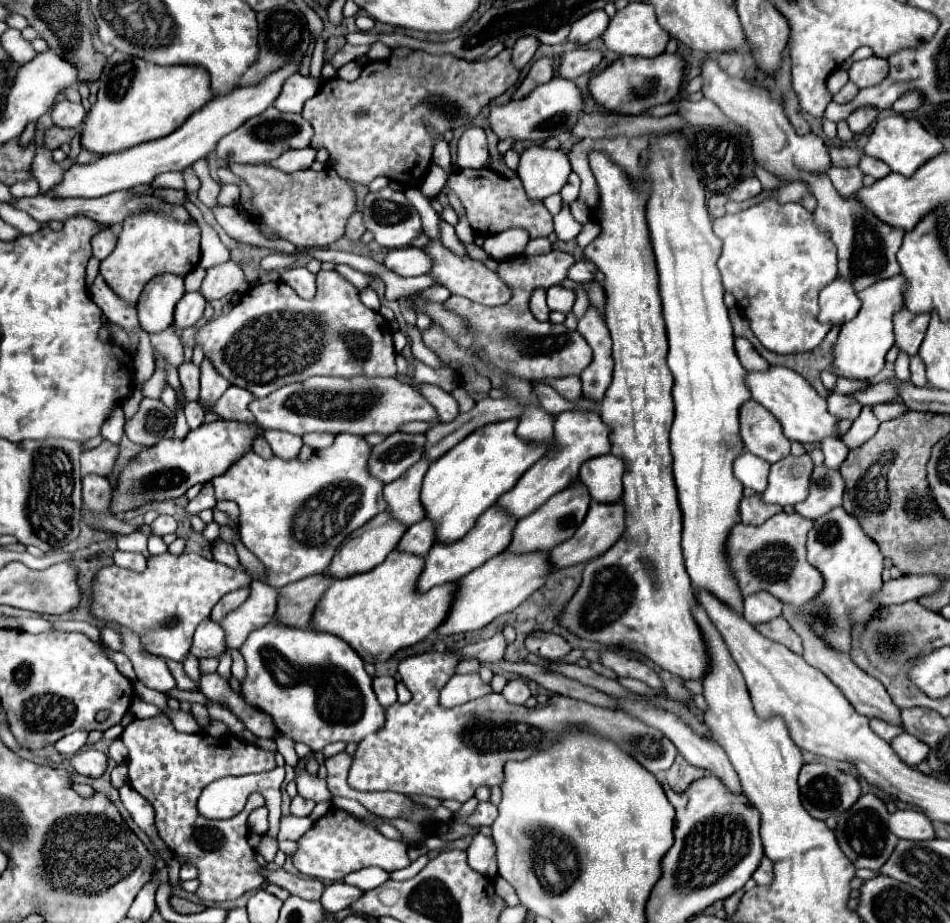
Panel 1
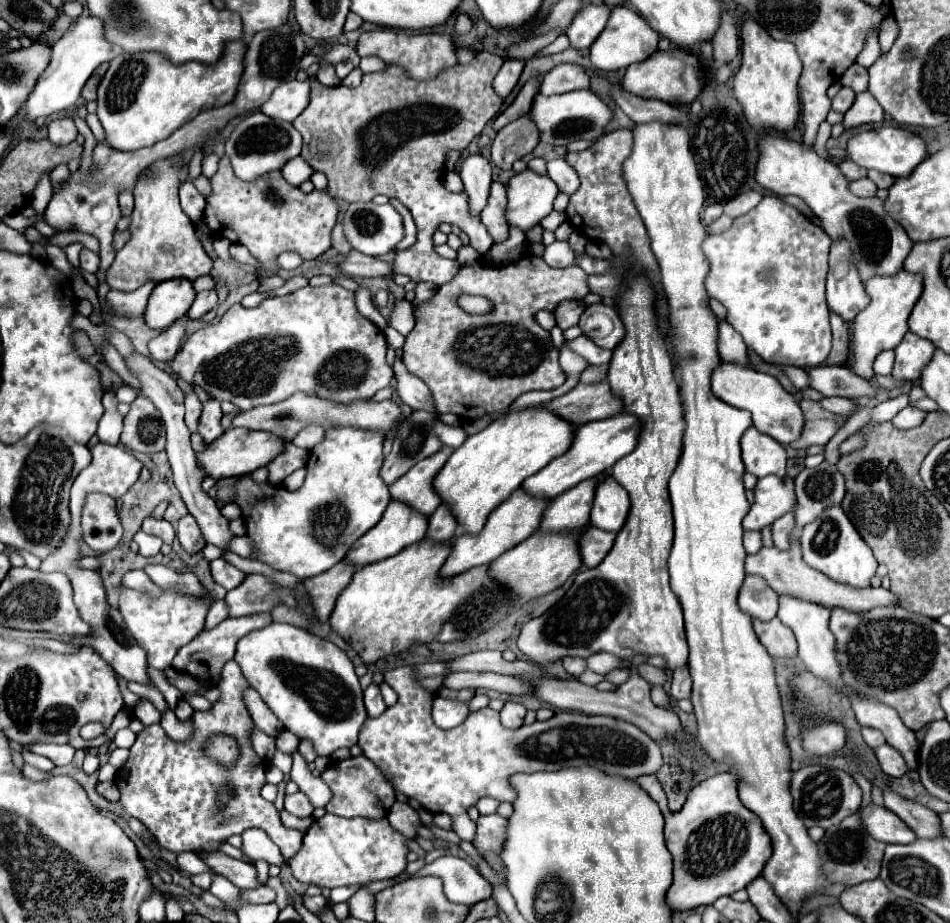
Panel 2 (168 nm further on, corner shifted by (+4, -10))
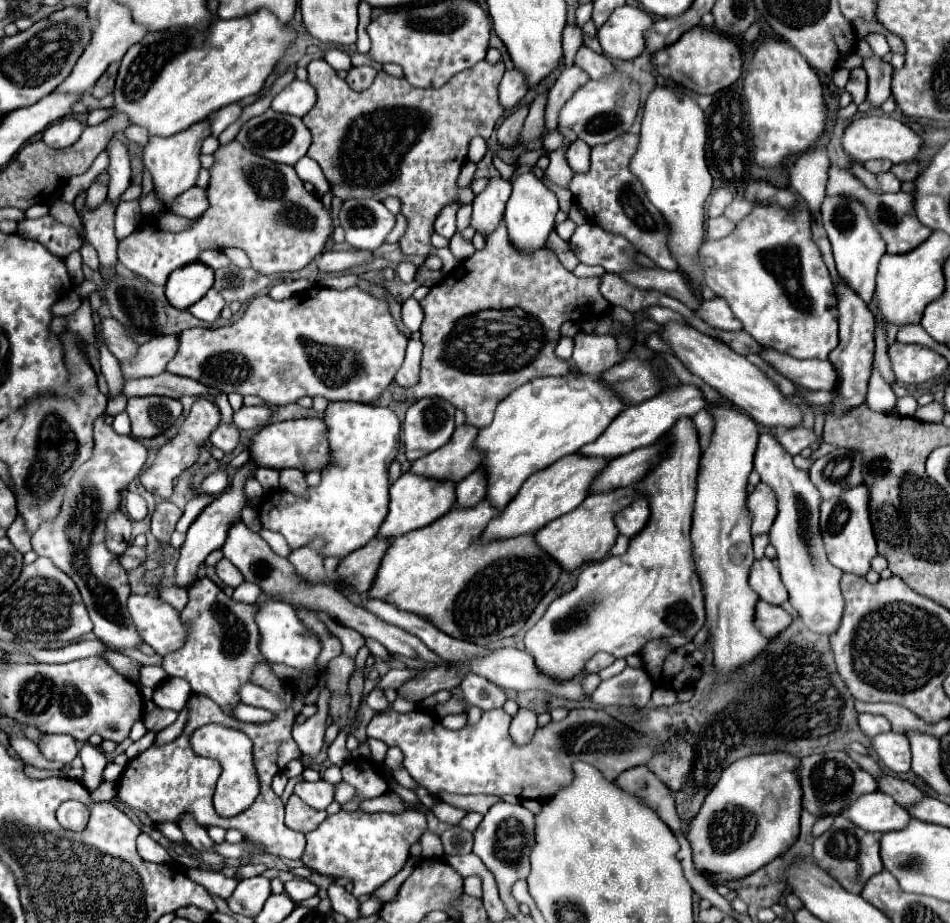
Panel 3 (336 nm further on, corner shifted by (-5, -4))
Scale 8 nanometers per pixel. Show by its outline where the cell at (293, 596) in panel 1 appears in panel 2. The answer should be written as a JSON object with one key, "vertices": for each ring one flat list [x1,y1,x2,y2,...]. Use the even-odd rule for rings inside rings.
{"vertices":[[342,560,330,570,304,580,304,586,308,588,308,594,312,598,316,618,320,622,326,622,330,618,340,592,350,584,354,572,356,566,352,566,348,560]]}

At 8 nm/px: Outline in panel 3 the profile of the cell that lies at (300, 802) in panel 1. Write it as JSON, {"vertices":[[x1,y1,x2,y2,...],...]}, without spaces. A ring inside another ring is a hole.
{"vertices":[[319,780,319,782,299,782,295,786,295,794,309,804,311,808,325,810,333,802,333,784]]}

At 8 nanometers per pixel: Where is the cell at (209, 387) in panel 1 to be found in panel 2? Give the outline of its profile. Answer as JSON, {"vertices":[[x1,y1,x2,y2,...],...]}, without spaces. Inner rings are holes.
{"vertices":[[210,398,204,404,204,410,202,410,202,416,200,416,200,428,198,428,198,434,204,438,206,444,212,444,214,440,220,438,220,434,224,434,224,428,220,424,222,416,224,414,220,410,220,402]]}

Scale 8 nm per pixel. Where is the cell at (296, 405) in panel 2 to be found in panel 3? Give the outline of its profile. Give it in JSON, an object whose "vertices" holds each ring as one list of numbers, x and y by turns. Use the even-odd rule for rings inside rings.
{"vertices":[[243,406,233,414,233,424,239,430,249,430,249,428,259,428,269,424,273,416,273,410,269,406]]}

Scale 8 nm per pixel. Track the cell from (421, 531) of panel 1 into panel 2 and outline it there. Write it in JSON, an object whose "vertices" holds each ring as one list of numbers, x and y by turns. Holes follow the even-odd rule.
{"vertices":[[440,504,434,514,430,516,430,526,426,532,426,538,434,540,434,542,444,542,454,538,454,534,458,532,458,522,452,516,450,508,446,504]]}

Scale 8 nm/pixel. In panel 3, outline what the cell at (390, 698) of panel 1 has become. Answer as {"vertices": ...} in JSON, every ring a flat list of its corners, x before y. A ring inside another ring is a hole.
{"vertices":[[375,688,375,690,369,692,369,696,365,698,365,704,369,704,375,712,383,712,385,708,389,708,389,702,387,702,385,694,379,688]]}

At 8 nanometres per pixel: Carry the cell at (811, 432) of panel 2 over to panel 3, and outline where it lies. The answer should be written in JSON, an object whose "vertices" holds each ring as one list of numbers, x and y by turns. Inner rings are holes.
{"vertices":[[803,426,781,432,777,440,779,440,779,444,781,444,789,454,793,454,793,456,799,454,803,448,807,448,807,446,811,446,811,444,821,444,821,442,823,442,823,438,819,438,813,430,803,428]]}

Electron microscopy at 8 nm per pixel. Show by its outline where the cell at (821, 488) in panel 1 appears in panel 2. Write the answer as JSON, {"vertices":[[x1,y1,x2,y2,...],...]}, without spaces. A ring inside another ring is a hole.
{"vertices":[[822,462,818,468,804,468,796,478,796,524,804,528,828,506,840,504,844,498,844,476,830,462]]}

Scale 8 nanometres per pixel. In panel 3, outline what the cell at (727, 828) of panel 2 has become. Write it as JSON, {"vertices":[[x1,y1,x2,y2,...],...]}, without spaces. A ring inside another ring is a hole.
{"vertices":[[773,752,773,754,757,754,757,756,747,756,737,762,733,762,725,772,721,774,719,782,713,786,713,792,705,798,705,804,701,806,701,812,691,818,689,822,681,822,675,810,673,796,653,772,645,766,635,766,631,770,625,770,615,784,619,784,623,790,635,794,641,798,645,804,649,804,661,820,675,832,683,834,691,848,693,848,693,864,695,870,699,870,709,884,715,882,727,882,727,880,737,880,753,874,755,870,763,868,783,852,787,852,799,838,799,814,801,814,801,784,799,784,799,760,785,754,785,752]]}

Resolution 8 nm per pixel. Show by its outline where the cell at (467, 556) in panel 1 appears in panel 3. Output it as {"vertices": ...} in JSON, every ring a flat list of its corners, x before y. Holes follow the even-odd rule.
{"vertices":[[571,454,557,460,549,468,535,472,533,476,527,478,527,482,521,486,519,494,507,504,507,508,487,524,487,528,481,534,481,544,487,544,491,540,507,540,523,534,535,534,551,520,575,510,587,498,593,476,605,464,607,460,601,458,585,458,579,454]]}

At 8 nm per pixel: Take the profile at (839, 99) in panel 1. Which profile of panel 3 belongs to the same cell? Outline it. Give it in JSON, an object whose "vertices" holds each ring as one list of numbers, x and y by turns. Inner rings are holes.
{"vertices":[[863,68,851,70,851,78,849,78,845,90,851,94,853,104,859,106,865,100,865,94,867,94,867,74,865,74]]}

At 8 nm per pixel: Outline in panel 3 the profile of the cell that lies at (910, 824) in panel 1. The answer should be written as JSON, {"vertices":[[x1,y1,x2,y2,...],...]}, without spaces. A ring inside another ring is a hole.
{"vertices":[[879,790,859,796,843,812,843,816,847,816,859,828,865,828,869,832,881,832,881,834,905,828,905,824,909,824,911,820,905,808,901,808,889,794]]}

